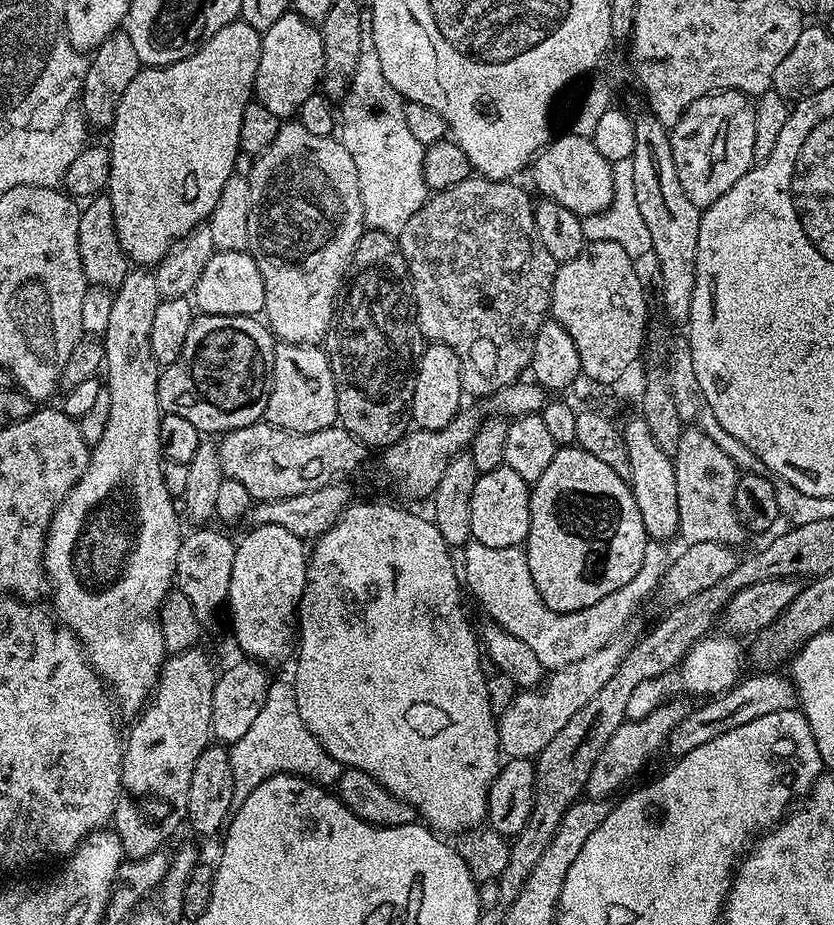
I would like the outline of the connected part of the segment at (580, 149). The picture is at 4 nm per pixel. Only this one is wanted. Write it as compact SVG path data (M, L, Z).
M569 131L565 136L549 139L548 143L536 153L531 165L531 187L541 193L543 199L553 200L575 216L581 218L593 216L610 206L614 198L613 164L594 146L594 142L586 136L579 136Z

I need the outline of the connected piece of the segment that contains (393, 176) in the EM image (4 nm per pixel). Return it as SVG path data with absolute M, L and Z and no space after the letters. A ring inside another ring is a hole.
M365 14L362 18L362 54L358 54L358 66L354 69L348 92L338 104L338 139L342 146L346 146L346 150L350 150L350 158L354 158L354 170L358 170L358 190L362 194L365 225L371 231L385 232L394 237L399 237L402 226L406 226L406 222L418 214L430 195L424 180L425 145L420 144L410 131L410 126L406 126L405 103L398 90L390 86L386 74L382 74L382 61L378 58L378 50L374 50L372 18Z

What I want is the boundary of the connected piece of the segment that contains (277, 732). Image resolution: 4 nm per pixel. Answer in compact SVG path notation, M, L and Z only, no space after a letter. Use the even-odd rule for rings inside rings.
M273 679L269 683L266 702L262 710L258 710L258 718L254 718L250 730L230 746L228 757L234 770L233 805L246 802L252 791L258 790L258 786L271 776L304 776L307 780L332 786L342 771L339 762L320 745L314 734L310 734L306 722L302 722L302 714L298 714L296 686L291 679Z

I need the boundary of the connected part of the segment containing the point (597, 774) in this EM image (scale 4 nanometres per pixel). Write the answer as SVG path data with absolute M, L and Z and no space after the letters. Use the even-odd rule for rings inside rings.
M674 700L667 701L640 720L627 720L606 742L587 778L585 795L589 799L609 799L610 794L628 783L647 764L648 760L665 747L668 736L684 717L686 708Z

